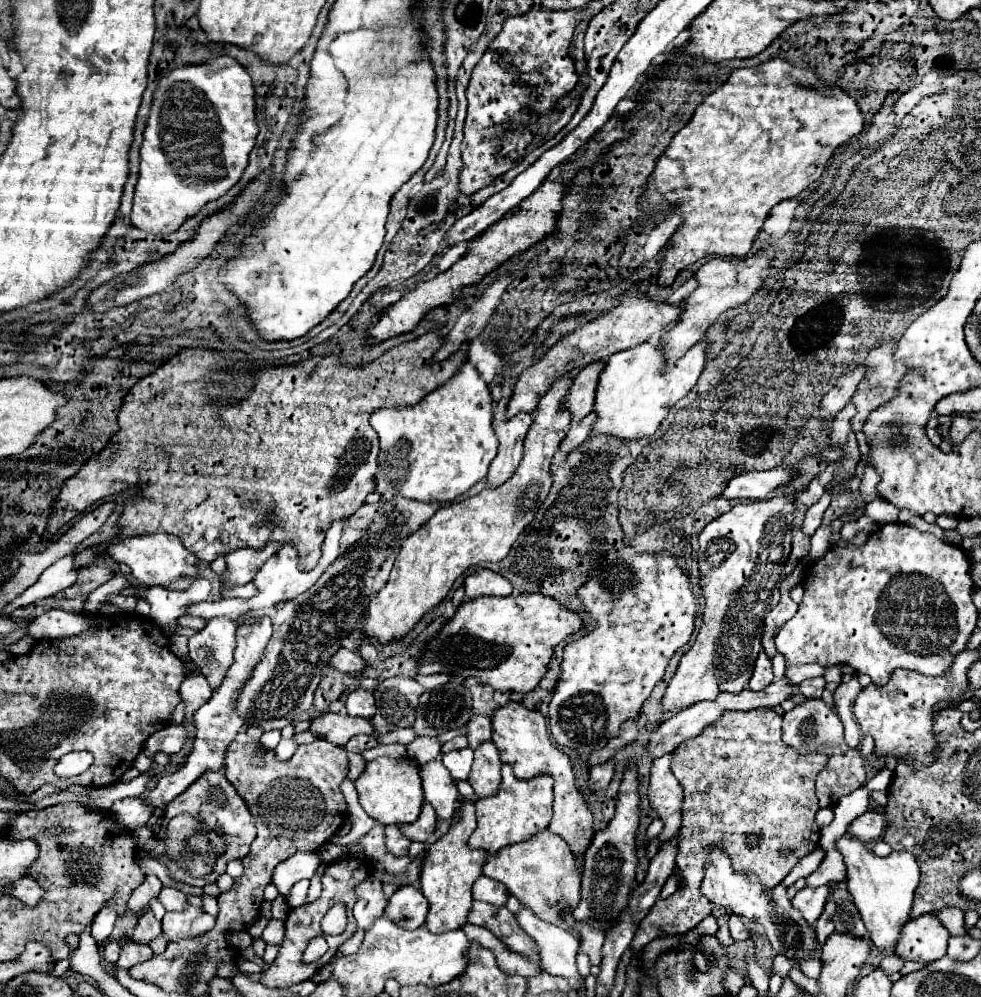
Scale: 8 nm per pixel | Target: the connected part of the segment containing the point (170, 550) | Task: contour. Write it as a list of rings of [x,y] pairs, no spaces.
[[[148,534],[148,536],[134,536],[122,542],[114,542],[108,548],[108,554],[116,562],[124,562],[132,568],[132,576],[146,586],[168,586],[178,578],[198,578],[198,560],[196,556],[188,554],[178,538],[172,534]]]

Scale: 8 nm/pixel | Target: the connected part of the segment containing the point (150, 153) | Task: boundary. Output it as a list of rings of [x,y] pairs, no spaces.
[[[216,58],[204,66],[184,66],[160,80],[140,148],[140,174],[132,206],[132,224],[148,234],[176,232],[186,218],[196,216],[208,202],[224,196],[244,174],[248,156],[260,132],[256,124],[254,86],[234,58]]]

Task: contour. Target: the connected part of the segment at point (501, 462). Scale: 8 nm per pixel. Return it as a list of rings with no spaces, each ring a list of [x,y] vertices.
[[[506,370],[504,374],[504,382],[502,382],[502,394],[504,398],[500,400],[496,412],[494,412],[494,430],[498,436],[498,456],[492,460],[488,476],[486,476],[486,488],[496,488],[500,484],[504,484],[506,480],[512,478],[514,470],[518,468],[520,460],[522,460],[522,444],[526,438],[526,432],[532,424],[532,416],[530,414],[518,414],[510,420],[504,418],[506,414],[506,404],[508,398],[512,394],[516,378],[510,376],[510,370]]]

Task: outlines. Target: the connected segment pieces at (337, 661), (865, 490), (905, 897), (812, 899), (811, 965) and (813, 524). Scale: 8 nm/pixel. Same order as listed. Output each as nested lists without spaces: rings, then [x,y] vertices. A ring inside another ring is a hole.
[[[340,648],[340,650],[332,656],[332,660],[330,660],[330,668],[340,670],[340,672],[344,672],[344,674],[356,674],[356,672],[360,672],[364,666],[366,666],[366,662],[364,662],[356,652],[346,650],[346,648]]]
[[[866,466],[864,468],[864,476],[862,476],[862,482],[860,482],[860,488],[862,488],[862,494],[864,494],[864,502],[872,502],[878,498],[878,490],[876,490],[876,484],[880,482],[880,476],[874,468]]]
[[[848,834],[838,840],[838,850],[842,852],[844,864],[848,868],[848,890],[868,928],[868,936],[878,948],[888,952],[896,946],[896,938],[900,936],[902,926],[908,922],[914,890],[920,880],[918,862],[906,851],[893,851],[886,858],[878,858],[866,844],[852,840]]]
[[[806,886],[806,888],[798,890],[798,894],[792,898],[792,904],[804,916],[804,920],[812,924],[822,914],[828,896],[830,896],[830,888],[828,886],[822,886],[822,888]]]
[[[810,954],[806,960],[798,960],[800,964],[800,970],[808,976],[808,978],[818,978],[820,976],[820,960],[816,954]]]
[[[828,492],[820,498],[820,502],[816,502],[808,512],[806,512],[806,518],[804,518],[804,524],[802,524],[802,532],[806,536],[812,536],[816,532],[816,528],[820,526],[820,520],[822,520],[822,514],[826,512],[828,508]]]

